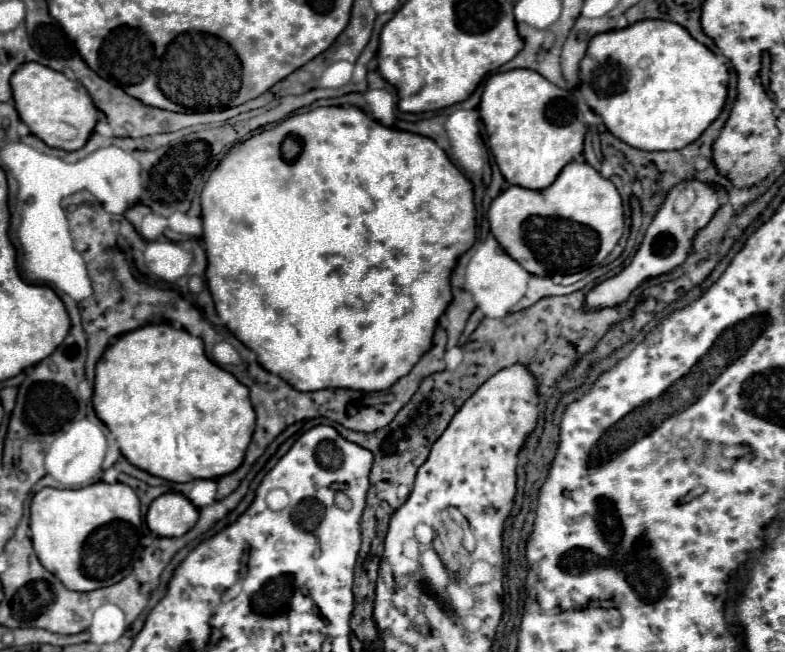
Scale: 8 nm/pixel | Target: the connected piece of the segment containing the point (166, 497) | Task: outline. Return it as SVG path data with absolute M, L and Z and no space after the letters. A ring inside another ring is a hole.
M177 492L161 494L155 498L147 512L147 526L163 538L177 538L189 532L199 518L199 510Z

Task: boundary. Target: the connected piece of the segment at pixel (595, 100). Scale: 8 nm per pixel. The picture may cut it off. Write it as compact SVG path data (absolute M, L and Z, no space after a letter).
M641 20L641 22L635 22L635 24L631 24L623 30L611 30L611 32L605 32L605 34L597 34L589 42L587 56L581 60L579 78L581 78L579 92L583 94L585 102L603 118L607 130L611 134L615 134L619 140L623 140L629 146L639 148L639 150L679 150L679 148L685 148L687 144L695 142L705 132L705 128L721 114L721 110L725 106L725 100L727 100L727 84L729 84L727 66L707 46L697 42L683 26L679 26L675 22L667 22L667 20Z

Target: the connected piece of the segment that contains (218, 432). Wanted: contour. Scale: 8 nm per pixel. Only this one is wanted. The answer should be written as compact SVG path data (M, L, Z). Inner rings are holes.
M147 324L113 340L97 362L93 408L115 434L121 452L133 466L169 482L231 474L245 460L245 450L255 430L249 388L205 356L201 338L171 324Z

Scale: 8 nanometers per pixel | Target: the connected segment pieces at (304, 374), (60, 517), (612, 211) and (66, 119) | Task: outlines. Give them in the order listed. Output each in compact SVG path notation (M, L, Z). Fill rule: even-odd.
M325 106L325 108L315 108L315 110L309 110L309 112L303 112L303 114L295 114L295 116L289 116L285 118L281 124L277 124L275 128L271 130L263 130L239 144L235 144L227 158L223 158L219 162L219 166L211 172L209 180L205 182L205 188L201 192L201 208L203 208L203 246L205 246L205 252L207 252L207 284L209 284L209 290L211 290L211 296L215 300L215 310L219 314L219 318L227 324L227 328L247 346L251 348L255 354L257 354L257 360L259 364L271 372L271 374L277 374L281 378L285 378L285 382L289 382L295 390L323 390L323 388L349 388L349 390L359 390L359 392L379 392L379 390L387 390L389 386L393 386L399 378L403 378L405 374L409 374L409 370L419 362L419 358L429 352L429 346L431 346L431 338L433 338L433 332L435 332L435 326L437 326L437 320L439 316L447 310L449 302L453 300L453 294L451 294L451 286L449 286L449 278L451 278L451 272L455 268L455 262L461 254L465 254L473 244L475 244L475 202L473 202L473 184L471 180L447 158L447 154L427 136L421 136L421 134L411 134L411 132L403 132L403 130L395 130L395 128L387 128L383 124L379 124L377 120L373 120L371 116L367 116L361 108L343 108L343 106ZM369 276L367 280L367 292L371 294L369 298L363 298L359 296L359 288L363 286L363 280Z
M95 482L79 490L43 488L31 500L33 550L51 574L77 592L111 586L131 574L141 526L139 498L121 482Z
M569 162L557 180L545 190L527 190L521 186L509 186L503 190L487 212L491 234L497 238L501 248L521 266L535 276L555 276L555 274L575 274L599 266L609 252L617 246L623 234L623 202L611 180L603 178L587 162Z
M27 62L11 76L11 88L19 118L47 146L61 148L67 152L85 146L97 122L97 108L89 98L87 90L81 86L81 82L69 80L65 74L51 70L43 64Z

